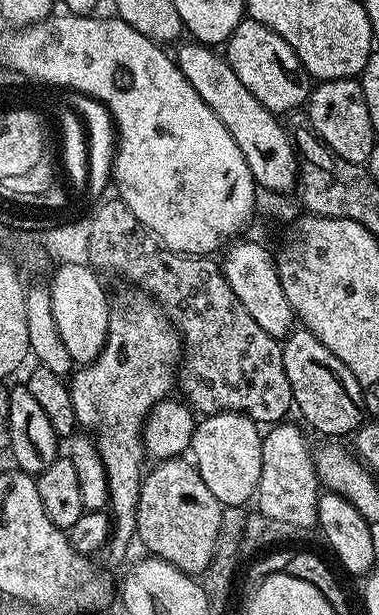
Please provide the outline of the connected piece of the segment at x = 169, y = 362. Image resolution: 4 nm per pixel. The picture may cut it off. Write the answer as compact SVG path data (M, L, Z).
M127 287L127 290L120 295L119 298L114 298L111 305L111 314L109 315L109 327L107 328L107 338L105 343L101 347L101 351L97 355L97 359L93 359L88 365L76 368L73 376L69 381L69 388L71 390L71 398L73 399L73 411L75 412L75 419L78 428L82 430L84 434L90 436L91 440L95 442L97 451L101 455L101 463L105 463L105 475L107 476L107 483L109 489L109 495L107 503L109 506L110 516L110 537L107 540L105 546L105 554L111 561L119 561L127 553L127 548L131 545L131 540L136 540L137 534L135 528L137 527L137 503L139 502L139 492L143 486L143 478L145 476L145 464L143 465L143 459L145 460L145 452L143 446L143 426L146 421L149 412L154 408L159 401L166 401L172 396L171 388L176 388L177 385L177 366L181 361L181 338L171 323L170 317L163 312L163 306L159 304L150 294L143 292L142 290Z

